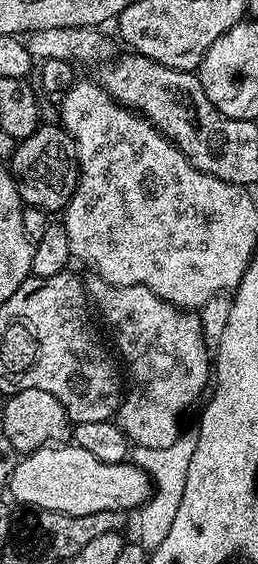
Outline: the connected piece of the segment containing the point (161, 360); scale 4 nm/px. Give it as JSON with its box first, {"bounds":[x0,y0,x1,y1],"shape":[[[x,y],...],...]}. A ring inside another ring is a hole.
{"bounds":[86,276,210,450],"shape":[[[92,276],[89,279],[86,289],[91,305],[97,315],[100,313],[104,317],[105,324],[116,330],[116,350],[121,358],[119,361],[122,366],[124,361],[124,366],[128,369],[126,389],[120,399],[118,425],[133,447],[141,446],[151,450],[170,448],[181,436],[180,425],[184,422],[184,413],[196,401],[201,401],[202,395],[210,386],[210,342],[204,336],[199,317],[164,302],[145,286],[109,286],[101,278]]]}

